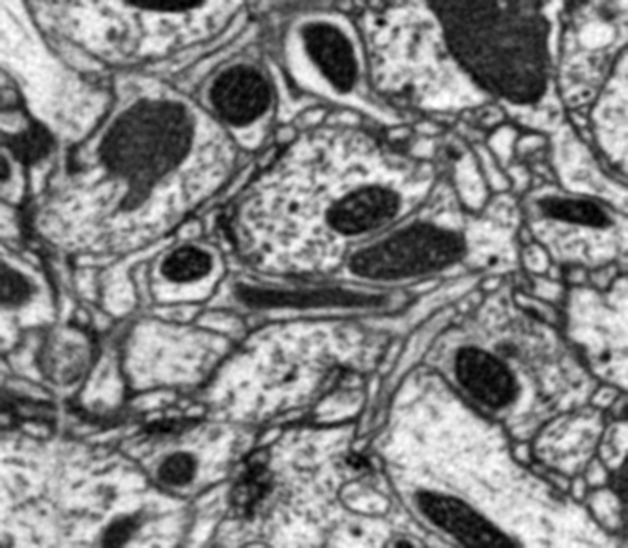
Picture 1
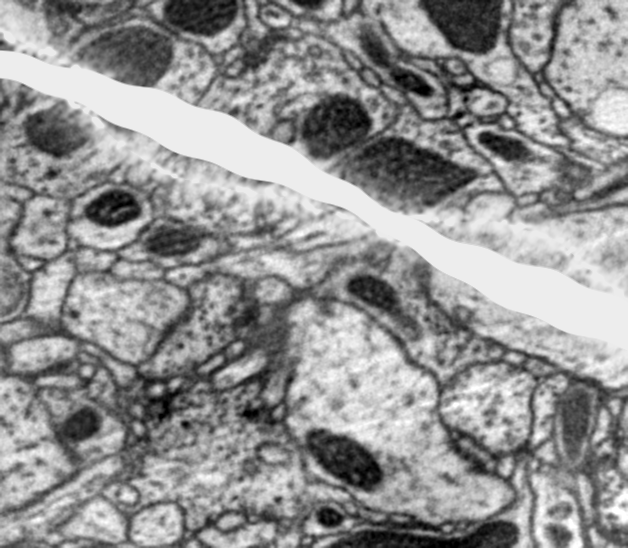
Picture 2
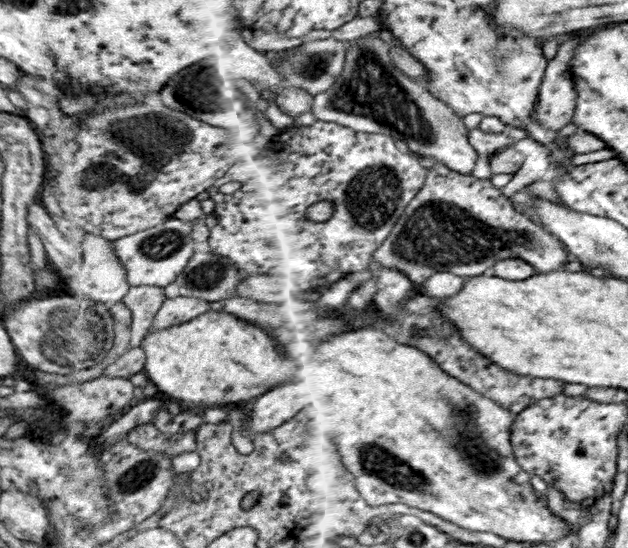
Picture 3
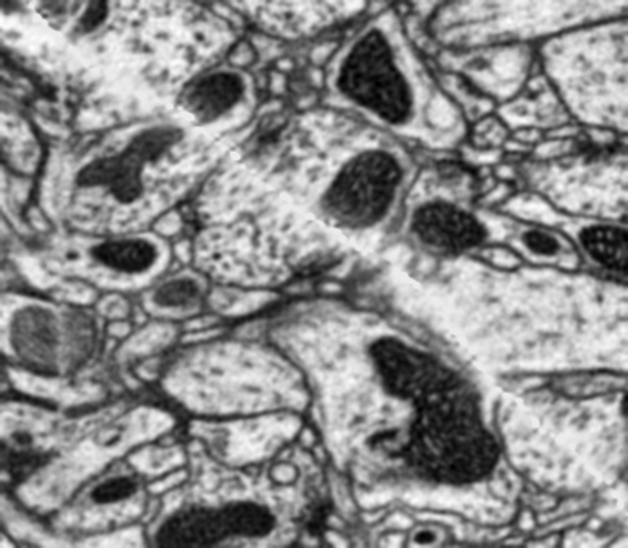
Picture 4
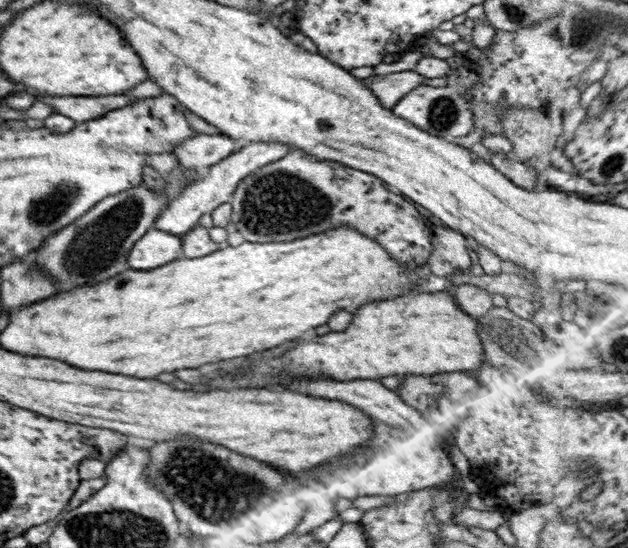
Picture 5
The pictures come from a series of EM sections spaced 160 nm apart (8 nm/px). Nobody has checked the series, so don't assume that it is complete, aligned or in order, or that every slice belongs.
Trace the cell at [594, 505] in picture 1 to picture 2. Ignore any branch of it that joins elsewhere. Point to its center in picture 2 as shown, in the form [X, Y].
[558, 521]

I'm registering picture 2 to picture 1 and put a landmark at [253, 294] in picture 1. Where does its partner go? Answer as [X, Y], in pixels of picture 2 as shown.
[194, 236]

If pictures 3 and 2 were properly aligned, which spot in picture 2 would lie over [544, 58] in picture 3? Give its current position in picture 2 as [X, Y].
[507, 10]

